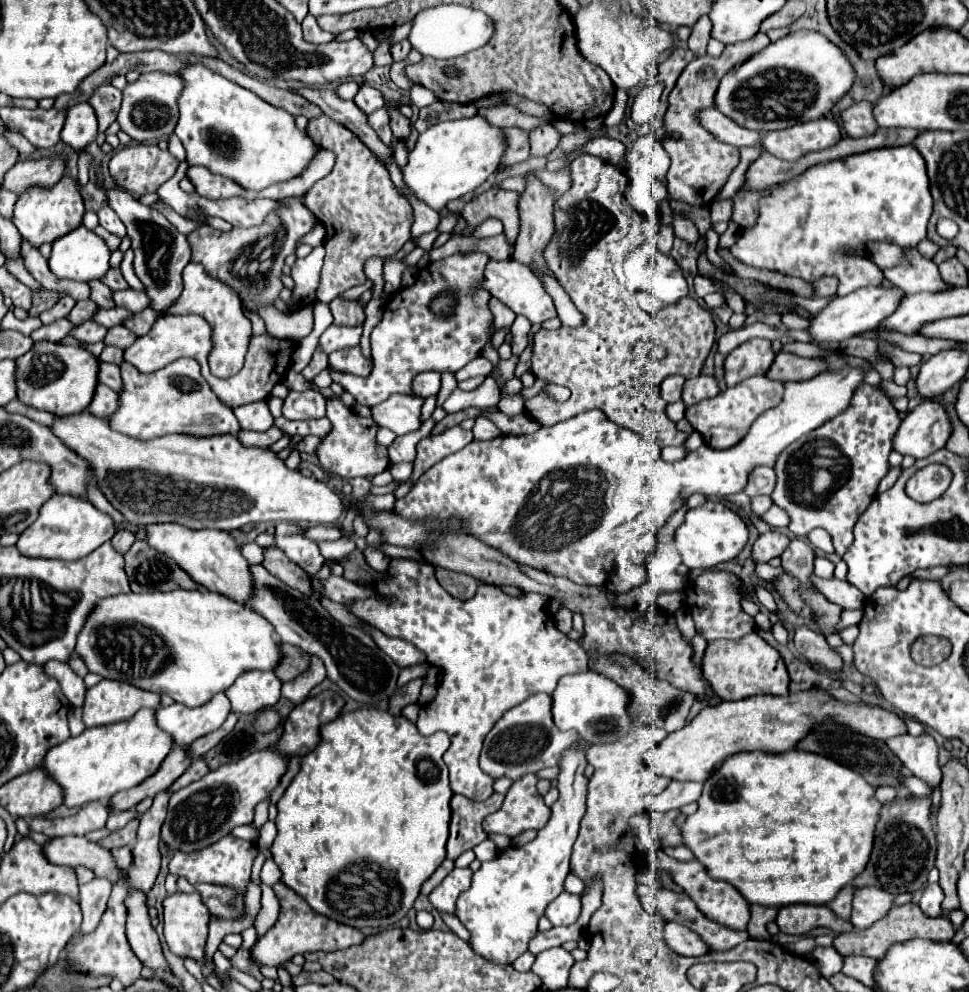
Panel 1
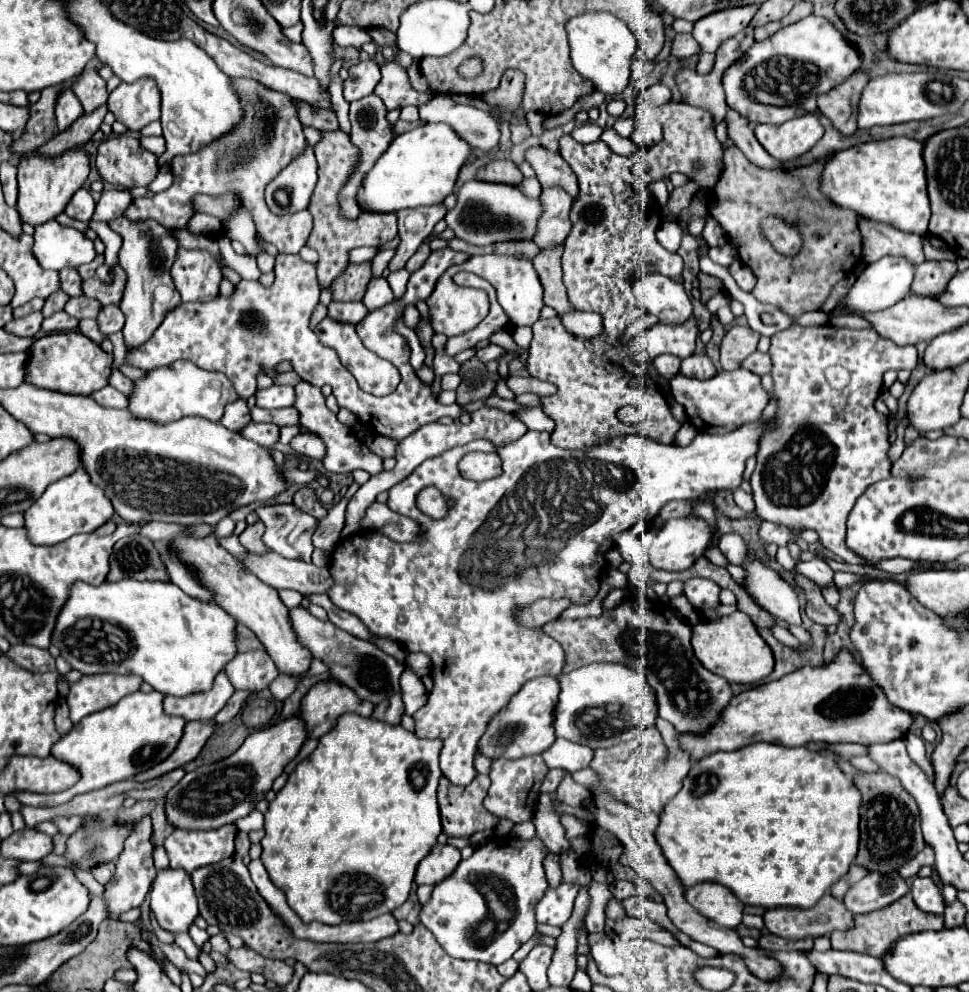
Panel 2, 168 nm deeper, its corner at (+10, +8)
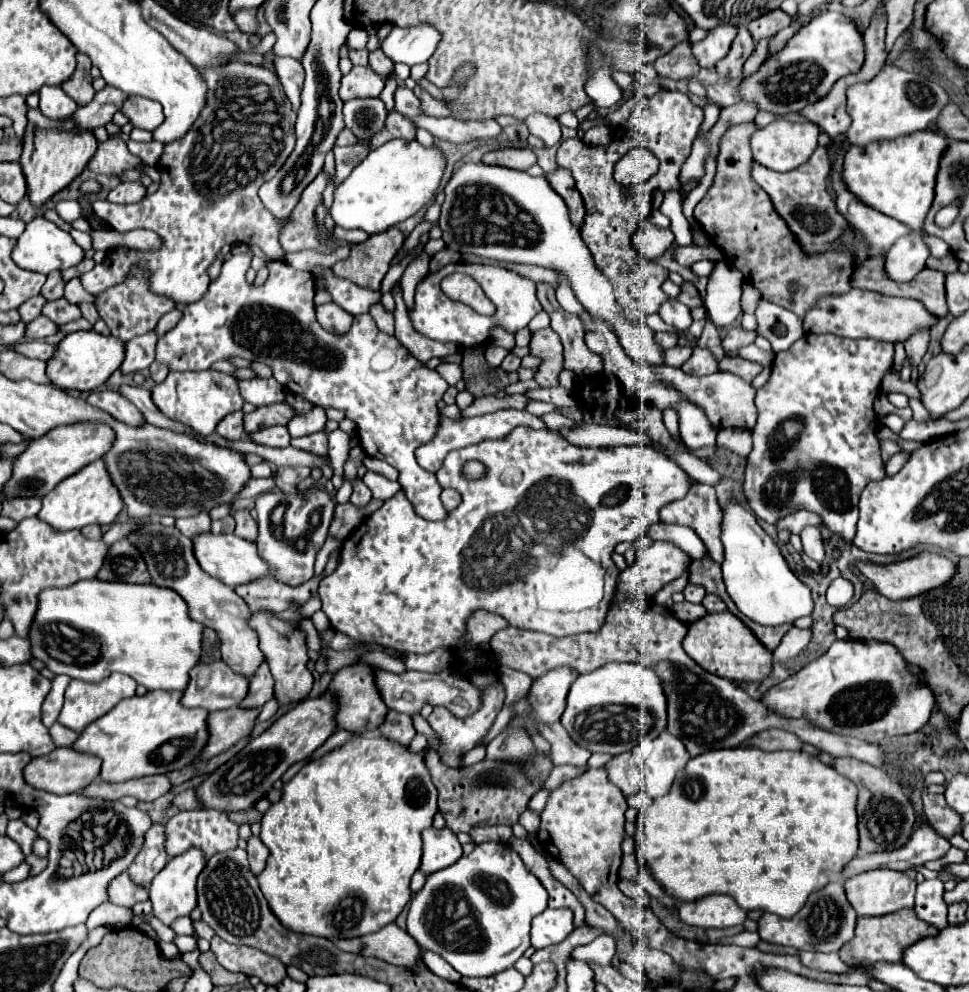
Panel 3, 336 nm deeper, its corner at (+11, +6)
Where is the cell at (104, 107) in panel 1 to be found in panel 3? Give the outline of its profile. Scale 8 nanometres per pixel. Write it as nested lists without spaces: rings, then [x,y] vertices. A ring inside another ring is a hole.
[[[78,54],[76,60],[78,60],[78,66],[76,66],[72,78],[62,84],[62,90],[70,98],[74,98],[80,106],[84,106],[84,104],[92,102],[92,98],[96,94],[94,88],[92,88],[92,76],[90,76],[90,66],[92,64],[88,62],[86,54]]]

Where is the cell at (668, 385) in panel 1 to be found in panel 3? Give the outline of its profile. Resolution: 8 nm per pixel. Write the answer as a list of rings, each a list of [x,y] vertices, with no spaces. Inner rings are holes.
[[[676,346],[676,348],[670,348],[670,350],[664,350],[662,356],[664,356],[664,362],[668,366],[676,366],[680,368],[692,354],[692,348],[684,348],[684,346]]]

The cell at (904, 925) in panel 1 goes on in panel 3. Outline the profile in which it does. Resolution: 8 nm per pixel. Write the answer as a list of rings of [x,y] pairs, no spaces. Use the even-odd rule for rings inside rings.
[[[900,910],[892,912],[886,916],[870,916],[870,918],[858,918],[856,924],[856,936],[840,948],[840,958],[850,966],[870,966],[874,962],[900,962],[902,960],[902,950],[910,944],[914,944],[920,938],[926,936],[936,936],[938,930],[924,920],[916,916],[914,910]]]

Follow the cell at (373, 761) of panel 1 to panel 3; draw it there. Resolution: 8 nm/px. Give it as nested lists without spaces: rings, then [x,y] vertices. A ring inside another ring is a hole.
[[[354,736],[352,740],[330,750],[322,758],[308,762],[308,766],[304,766],[288,784],[284,784],[280,802],[272,804],[260,820],[260,824],[262,824],[260,840],[270,850],[270,856],[268,856],[264,872],[258,876],[258,882],[260,882],[260,890],[262,890],[264,898],[268,900],[272,912],[290,930],[306,932],[306,934],[314,934],[314,936],[322,936],[322,938],[364,936],[364,934],[370,934],[374,930],[380,930],[382,926],[394,922],[396,916],[406,906],[406,902],[410,900],[410,878],[418,870],[420,856],[422,856],[422,832],[432,826],[434,814],[438,812],[436,796],[438,794],[436,794],[436,788],[432,784],[430,772],[424,764],[424,756],[414,754],[414,752],[410,752],[408,746],[402,746],[400,742],[394,742],[394,740],[388,740],[382,736],[378,736],[378,738]]]

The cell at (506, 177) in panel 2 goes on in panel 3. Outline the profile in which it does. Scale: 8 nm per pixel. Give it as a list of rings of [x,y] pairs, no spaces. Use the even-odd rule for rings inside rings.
[[[506,148],[506,150],[496,150],[488,152],[482,156],[482,162],[488,166],[504,166],[512,170],[528,170],[532,164],[536,164],[536,156],[530,148]]]

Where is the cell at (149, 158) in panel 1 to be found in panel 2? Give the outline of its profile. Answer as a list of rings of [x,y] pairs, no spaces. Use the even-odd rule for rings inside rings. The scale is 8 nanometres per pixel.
[[[111,136],[99,144],[97,170],[105,182],[135,188],[147,186],[157,176],[157,156],[145,150],[137,138]]]

